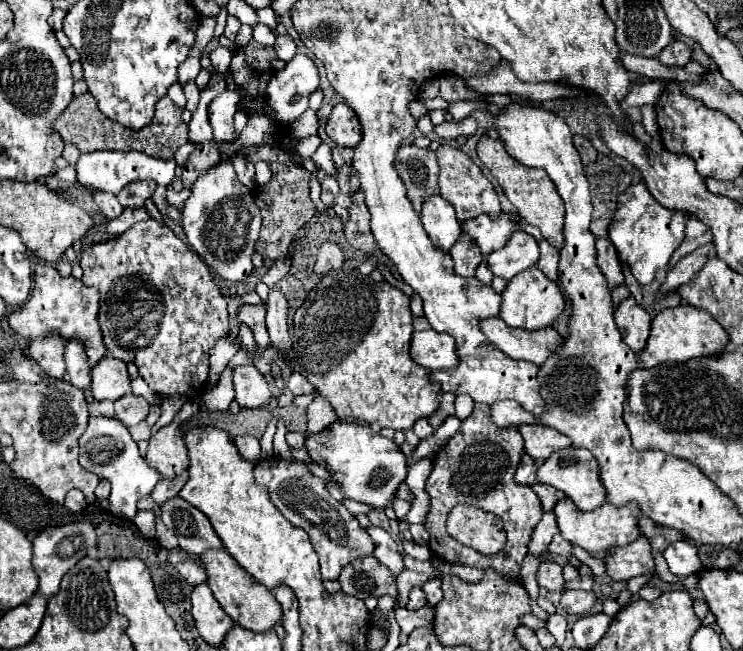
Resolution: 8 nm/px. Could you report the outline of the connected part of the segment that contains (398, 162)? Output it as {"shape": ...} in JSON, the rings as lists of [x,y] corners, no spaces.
{"shape":[[[404,144],[398,148],[394,168],[406,184],[406,194],[414,212],[420,212],[422,202],[438,192],[436,154],[430,148]]]}

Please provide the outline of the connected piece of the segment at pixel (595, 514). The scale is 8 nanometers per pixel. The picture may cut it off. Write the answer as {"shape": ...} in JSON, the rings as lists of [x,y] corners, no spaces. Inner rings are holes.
{"shape":[[[564,498],[554,506],[554,514],[556,514],[560,534],[568,542],[584,548],[590,554],[626,546],[626,544],[630,544],[632,540],[636,540],[640,536],[640,530],[638,530],[638,514],[640,514],[640,510],[638,510],[636,504],[626,504],[622,508],[616,508],[612,504],[602,504],[602,508],[582,512],[582,510],[576,508],[576,504],[570,498]]]}

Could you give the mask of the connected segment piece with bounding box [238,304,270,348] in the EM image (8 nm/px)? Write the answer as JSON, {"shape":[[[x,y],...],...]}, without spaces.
{"shape":[[[244,304],[238,310],[238,320],[250,326],[250,330],[254,332],[254,340],[256,340],[258,348],[266,348],[270,344],[266,324],[264,324],[264,316],[266,316],[266,306],[264,304],[258,304],[258,306]]]}

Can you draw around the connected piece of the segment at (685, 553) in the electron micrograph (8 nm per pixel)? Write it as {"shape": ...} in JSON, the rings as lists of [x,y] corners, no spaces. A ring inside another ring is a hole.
{"shape":[[[678,540],[666,548],[664,558],[668,562],[668,568],[676,576],[690,576],[702,568],[698,548],[690,540]]]}

